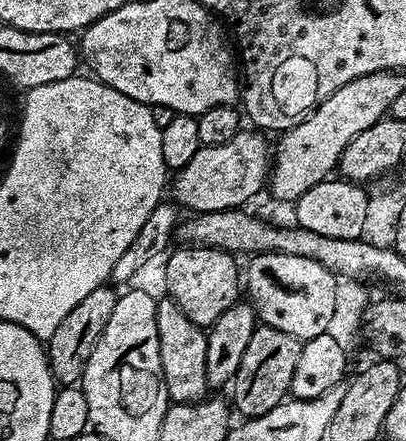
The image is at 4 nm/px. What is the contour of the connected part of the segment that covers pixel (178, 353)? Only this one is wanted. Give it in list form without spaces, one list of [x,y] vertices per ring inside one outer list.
[[[169,297],[158,300],[156,309],[156,333],[160,337],[160,365],[164,373],[164,385],[170,394],[171,404],[201,403],[207,398],[210,382],[204,369],[208,362],[206,331],[197,327],[184,314],[184,309]]]

